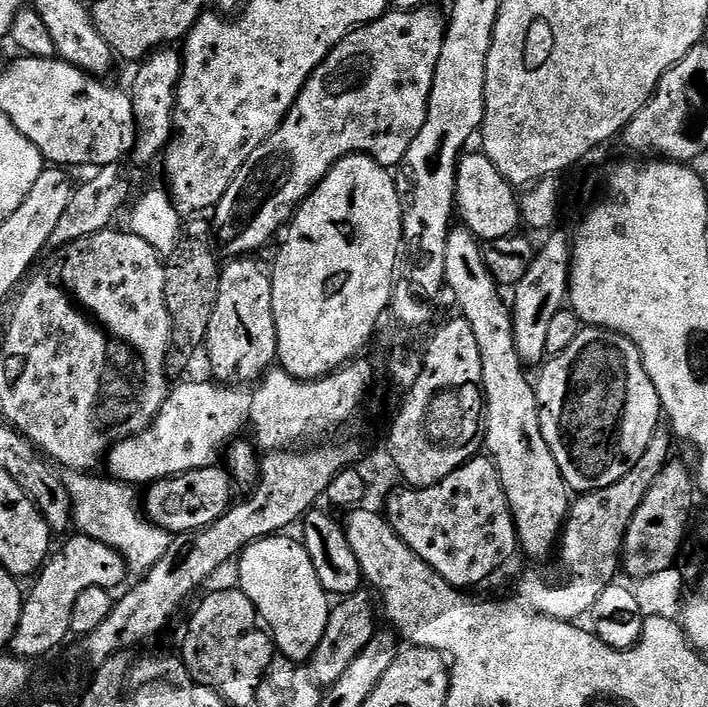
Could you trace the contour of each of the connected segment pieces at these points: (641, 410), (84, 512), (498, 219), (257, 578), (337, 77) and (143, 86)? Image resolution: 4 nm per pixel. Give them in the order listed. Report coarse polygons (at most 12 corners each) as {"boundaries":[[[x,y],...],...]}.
{"boundaries":[[[584,326],[543,365],[569,489],[626,478],[661,431],[632,340]],[[64,468],[79,535],[147,573],[173,534],[133,485]],[[483,151],[456,176],[458,216],[477,240],[521,231],[517,189]],[[267,536],[238,558],[279,655],[308,662],[330,593],[304,544]],[[389,11],[312,71],[214,209],[244,258],[332,167],[407,161],[445,13]],[[152,53],[130,87],[132,158],[152,162],[175,133],[183,61]]]}

